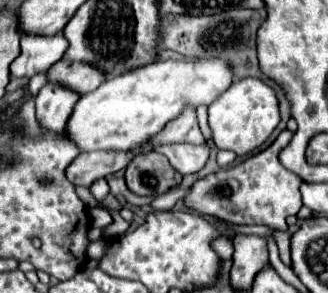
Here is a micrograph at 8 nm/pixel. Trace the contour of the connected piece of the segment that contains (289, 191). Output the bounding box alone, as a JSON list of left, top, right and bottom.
[184,129,302,229]

